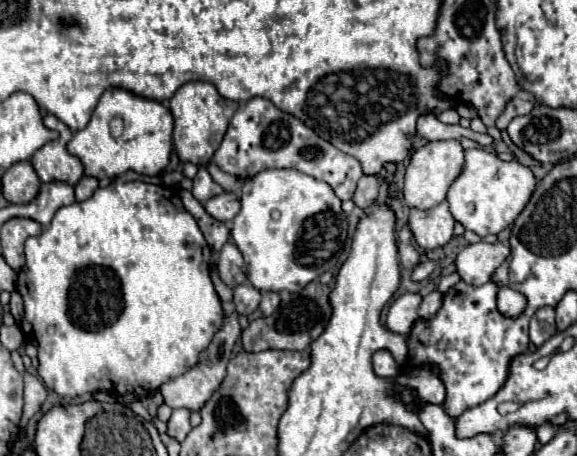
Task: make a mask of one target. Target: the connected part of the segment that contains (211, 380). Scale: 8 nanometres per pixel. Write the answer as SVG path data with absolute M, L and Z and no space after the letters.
M231 313L231 315L225 315L223 317L223 325L221 329L213 335L213 341L211 345L199 355L199 361L195 367L191 367L187 373L183 373L181 377L173 379L173 381L167 381L159 387L159 393L163 395L165 403L171 407L171 409L179 409L179 407L185 407L189 411L197 411L203 407L203 403L211 397L211 393L221 385L223 377L225 377L225 367L231 359L231 353L233 353L233 345L237 341L237 337L241 335L241 327L239 327L239 321L237 321L237 313Z

